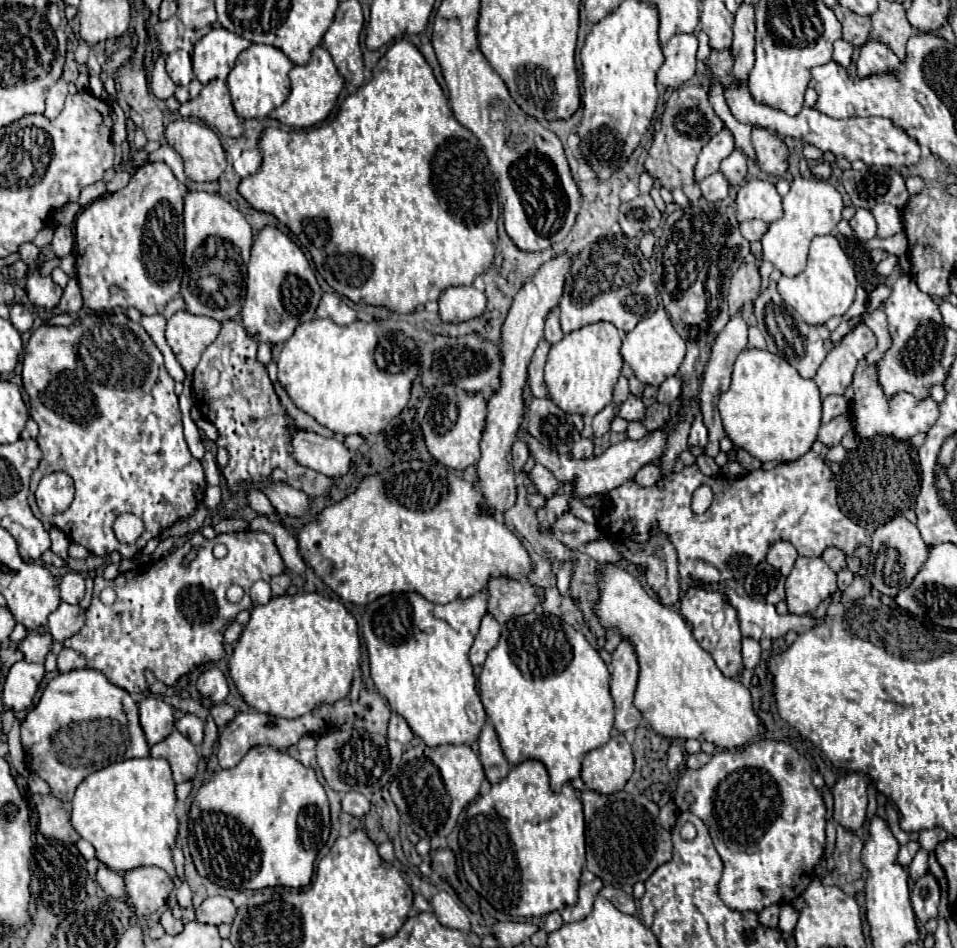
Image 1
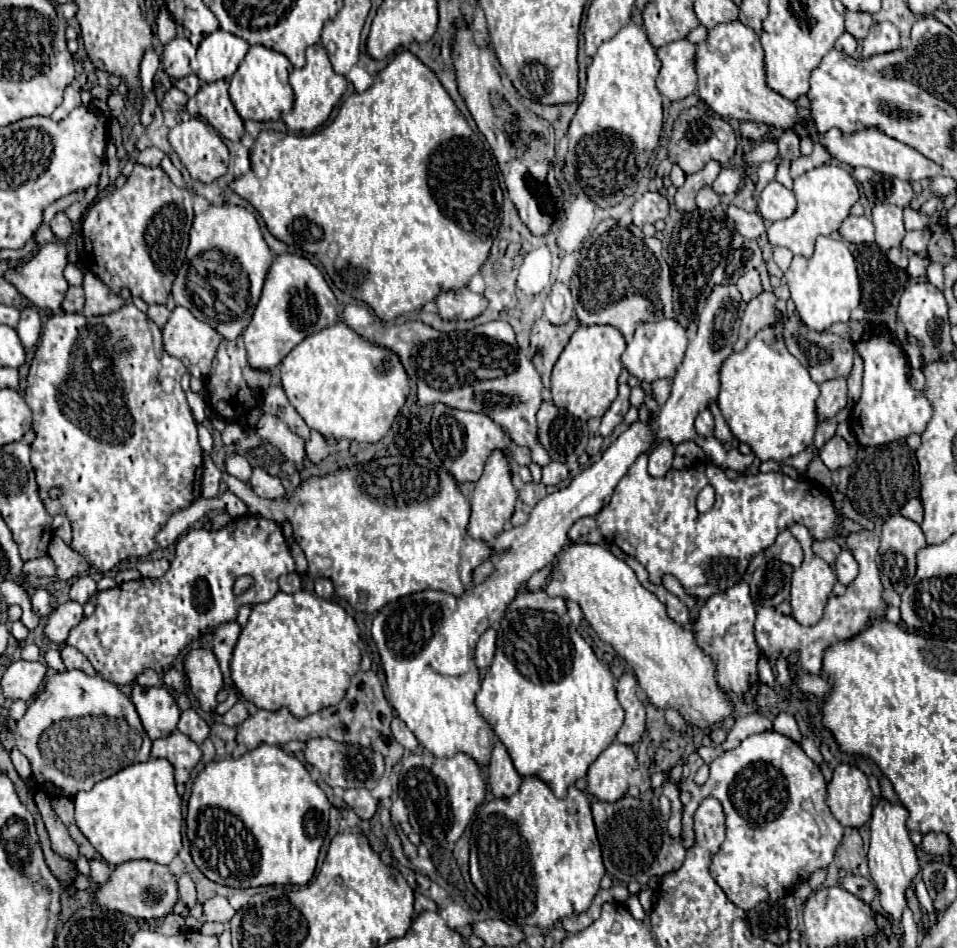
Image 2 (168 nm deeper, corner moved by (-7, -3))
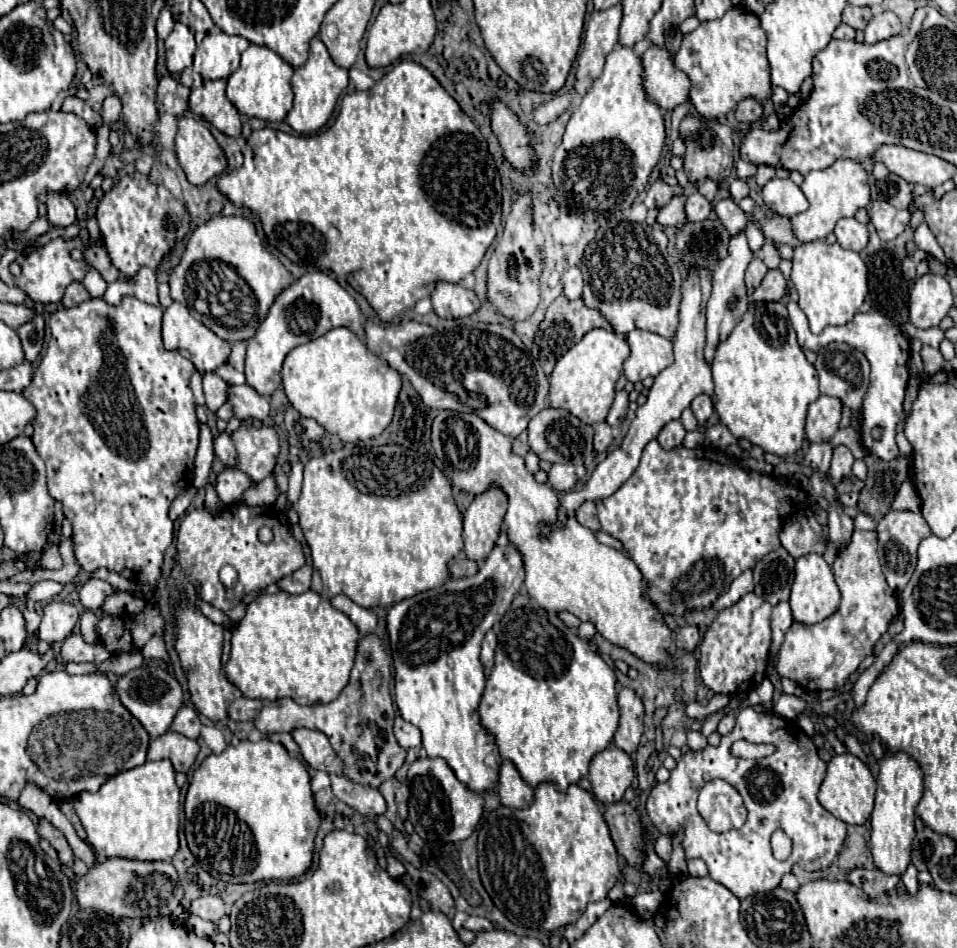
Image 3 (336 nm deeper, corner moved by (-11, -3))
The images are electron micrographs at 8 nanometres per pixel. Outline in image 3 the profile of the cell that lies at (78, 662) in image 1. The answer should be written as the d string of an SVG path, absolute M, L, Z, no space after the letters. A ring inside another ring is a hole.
M72 634L64 640L62 650L60 650L62 660L68 662L104 662L112 654L106 650L102 644L86 644L80 634Z

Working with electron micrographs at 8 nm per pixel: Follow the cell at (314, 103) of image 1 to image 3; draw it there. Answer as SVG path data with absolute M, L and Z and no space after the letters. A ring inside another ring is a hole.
M320 38L310 40L310 58L304 66L296 68L292 74L292 90L294 90L294 108L288 112L286 122L300 134L318 132L334 112L338 96L348 86L348 70L338 66L328 54L324 42Z

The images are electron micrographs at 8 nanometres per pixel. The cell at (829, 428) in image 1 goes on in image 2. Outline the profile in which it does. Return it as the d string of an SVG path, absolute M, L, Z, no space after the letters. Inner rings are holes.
M834 434L824 444L824 448L820 448L820 458L830 470L838 470L842 466L850 466L850 462L852 462L848 442L842 436L838 436L838 434Z

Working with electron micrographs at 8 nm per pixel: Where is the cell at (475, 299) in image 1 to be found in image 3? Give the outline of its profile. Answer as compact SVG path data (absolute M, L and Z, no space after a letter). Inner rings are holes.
M438 282L430 294L430 300L434 312L444 320L448 318L448 312L452 318L464 318L474 314L478 308L478 298L472 290L450 282Z

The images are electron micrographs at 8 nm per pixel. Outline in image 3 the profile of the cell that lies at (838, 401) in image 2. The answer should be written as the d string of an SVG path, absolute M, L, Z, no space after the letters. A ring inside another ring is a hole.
M820 396L816 402L808 406L806 416L806 440L808 442L826 442L838 430L842 414L842 404L838 398Z

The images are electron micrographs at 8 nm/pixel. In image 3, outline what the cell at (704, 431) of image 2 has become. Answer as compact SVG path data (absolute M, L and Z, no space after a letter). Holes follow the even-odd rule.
M700 394L700 396L696 396L696 398L692 400L690 408L692 408L692 412L694 412L694 416L698 418L700 424L704 424L704 422L712 416L712 412L714 412L712 398L710 398L708 394Z

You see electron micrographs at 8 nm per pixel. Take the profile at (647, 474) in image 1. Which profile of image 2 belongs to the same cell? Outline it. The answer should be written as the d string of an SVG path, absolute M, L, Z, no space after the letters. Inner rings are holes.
M662 442L658 444L648 458L648 472L654 478L664 476L670 468L672 468L672 458L674 458L674 446L670 442Z

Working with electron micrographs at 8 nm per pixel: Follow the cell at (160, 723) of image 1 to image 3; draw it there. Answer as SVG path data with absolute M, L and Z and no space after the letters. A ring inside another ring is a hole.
M144 664L140 668L130 670L128 674L122 674L118 678L114 690L116 690L120 702L126 706L126 710L146 728L150 738L162 736L170 728L178 708L182 706L182 686L180 686L180 682L168 670L164 670L160 666Z

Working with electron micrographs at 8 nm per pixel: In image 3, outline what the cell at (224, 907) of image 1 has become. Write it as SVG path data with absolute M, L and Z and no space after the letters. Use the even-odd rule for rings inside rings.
M202 896L190 904L190 912L204 918L204 920L218 922L226 912L226 904L220 896Z

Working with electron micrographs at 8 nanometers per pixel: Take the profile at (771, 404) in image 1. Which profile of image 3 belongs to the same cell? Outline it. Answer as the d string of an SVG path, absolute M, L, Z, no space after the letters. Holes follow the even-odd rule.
M750 302L748 304L746 314L740 318L740 322L732 330L732 334L724 342L720 342L720 346L716 348L716 354L714 354L714 360L712 360L712 378L714 378L714 410L718 412L720 424L724 424L736 438L746 438L748 442L760 446L764 452L770 452L770 454L776 454L776 456L792 456L792 454L796 454L800 450L800 446L804 442L806 410L820 396L820 390L818 390L818 374L816 374L814 366L806 360L802 348L798 346L796 332L792 330L788 310L786 310L786 306L782 302Z

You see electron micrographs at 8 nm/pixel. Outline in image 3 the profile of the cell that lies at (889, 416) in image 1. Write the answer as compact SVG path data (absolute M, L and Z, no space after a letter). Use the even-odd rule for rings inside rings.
M796 302L788 304L788 312L790 312L790 322L798 334L798 342L802 348L808 348L812 352L818 352L820 348L828 346L830 342L844 342L856 350L860 350L870 366L872 366L872 374L870 374L870 388L868 388L868 396L864 398L864 412L862 412L862 442L864 448L876 456L876 458L884 458L884 460L892 460L898 456L898 448L896 448L896 424L900 422L900 414L902 414L902 402L904 402L904 390L906 390L906 382L908 382L908 356L910 356L910 340L902 334L902 330L886 316L882 316L880 312L858 312L852 322L844 324L844 326L828 326L822 334L812 334L808 328L808 320L806 314L800 310L800 306ZM878 426L882 430L882 438L876 442L872 438L872 428Z

